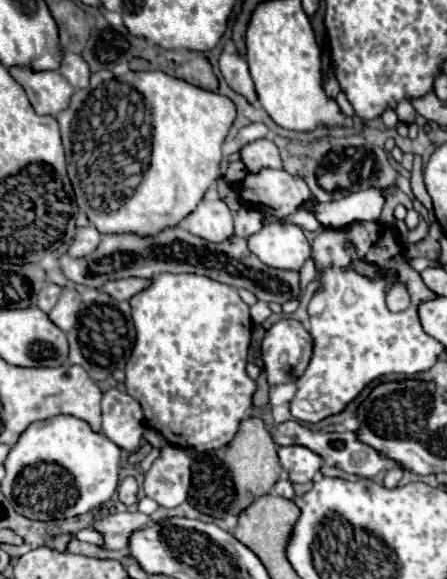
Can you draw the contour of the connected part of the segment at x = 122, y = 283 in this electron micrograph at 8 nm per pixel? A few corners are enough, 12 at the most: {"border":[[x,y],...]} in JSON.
{"border":[[116,279],[100,291],[112,299],[130,299],[146,289],[148,279]]}

